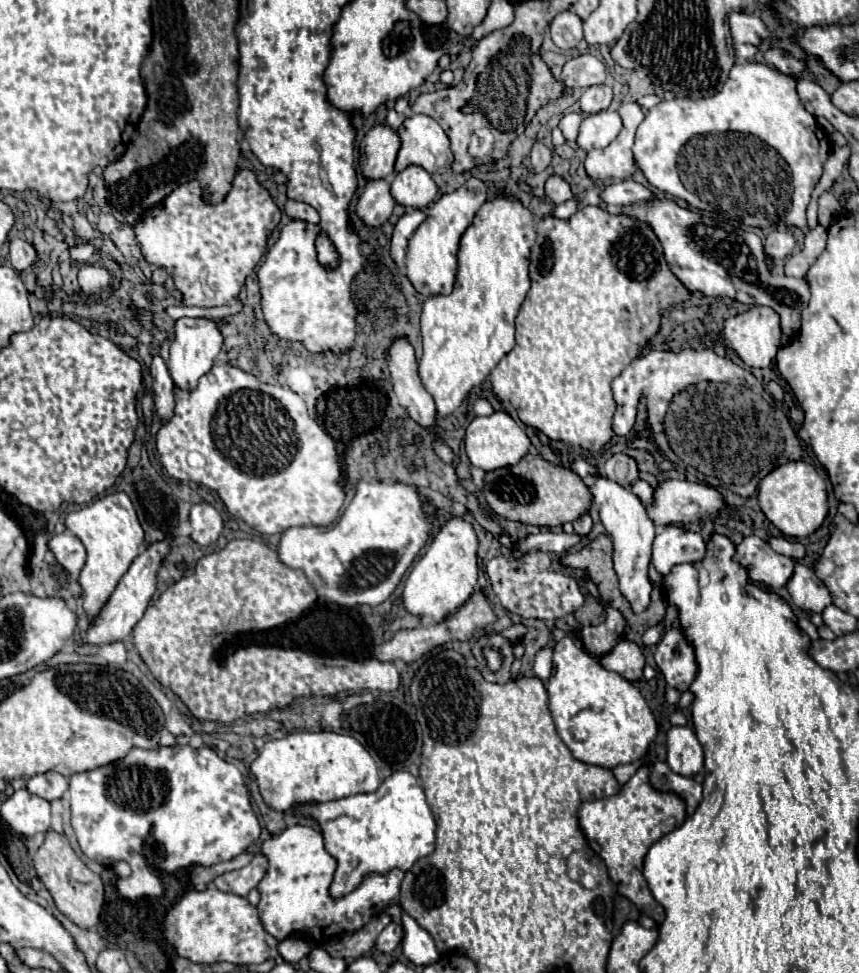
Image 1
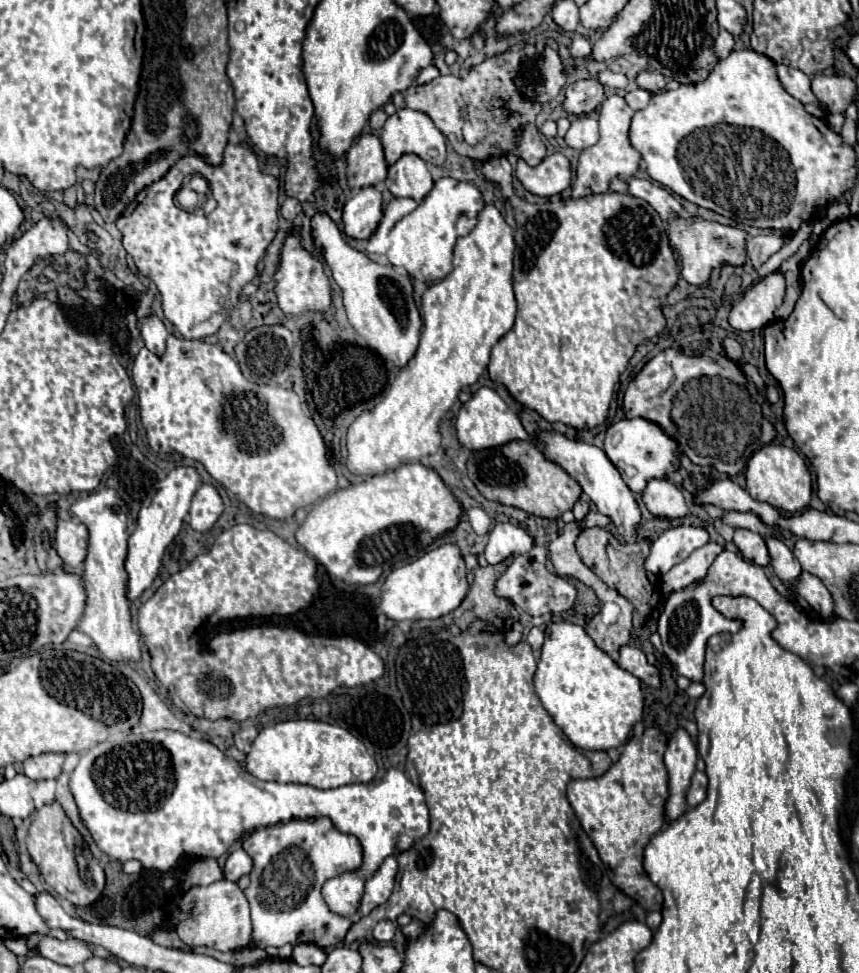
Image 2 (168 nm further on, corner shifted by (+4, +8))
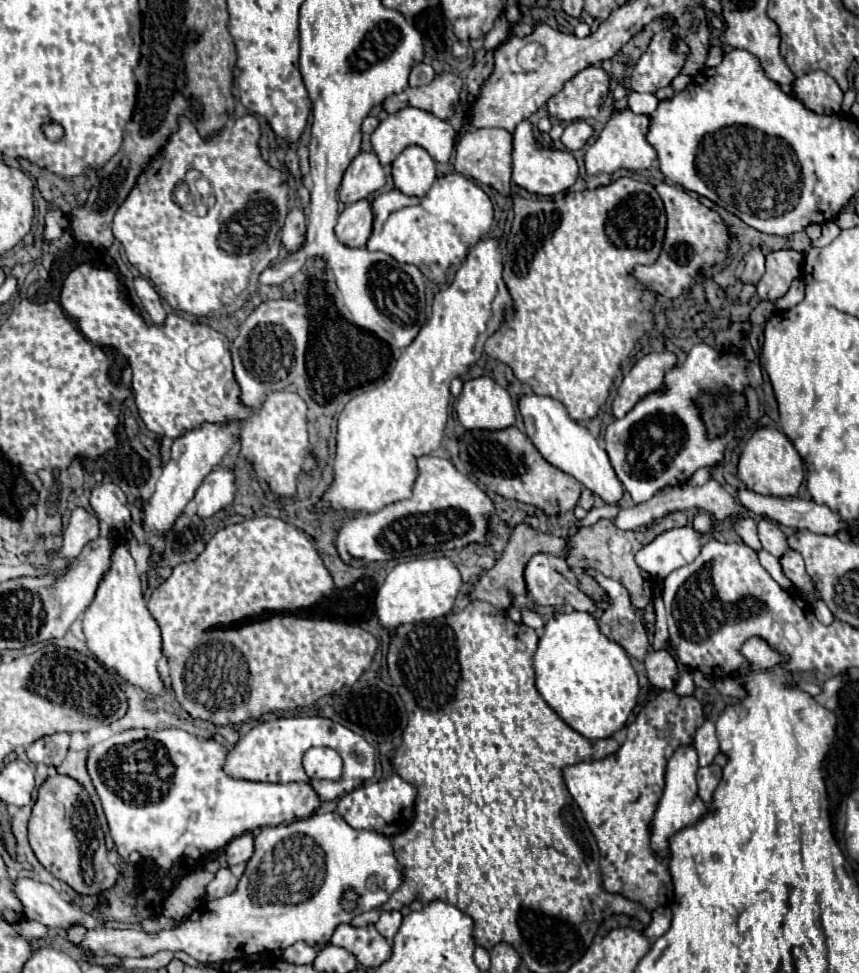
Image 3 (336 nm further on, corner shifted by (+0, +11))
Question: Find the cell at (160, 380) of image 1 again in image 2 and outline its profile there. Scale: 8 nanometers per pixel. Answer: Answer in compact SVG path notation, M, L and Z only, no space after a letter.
M149 314L147 318L143 318L141 322L141 336L145 340L145 346L155 352L155 354L163 354L165 352L165 340L167 340L167 328L163 324L161 318L157 318L155 314Z

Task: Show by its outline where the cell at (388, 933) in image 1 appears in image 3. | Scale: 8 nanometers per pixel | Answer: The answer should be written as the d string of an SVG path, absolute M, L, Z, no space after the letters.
M385 911L381 913L379 921L375 923L375 929L387 939L387 941L393 941L395 933L399 931L401 927L401 921L403 921L403 915L399 911Z

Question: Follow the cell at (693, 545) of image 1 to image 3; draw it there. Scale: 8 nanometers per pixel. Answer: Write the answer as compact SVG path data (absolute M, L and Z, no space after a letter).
M693 527L669 529L645 545L635 561L655 579L665 579L671 571L691 563L701 551L701 535Z

